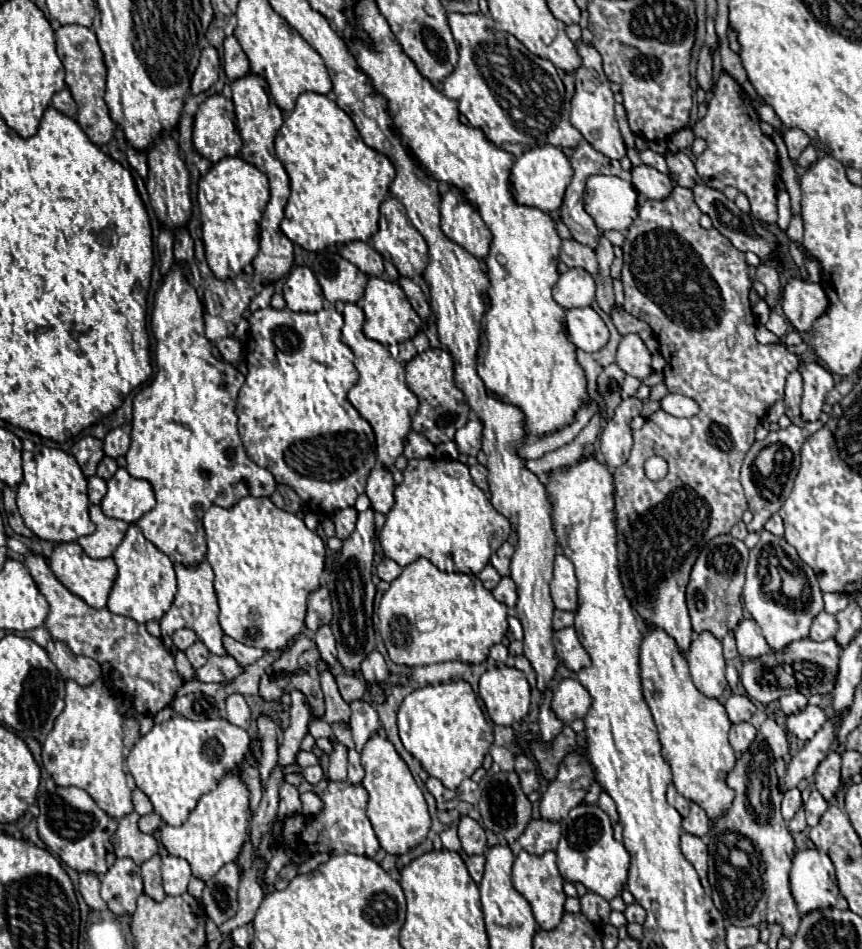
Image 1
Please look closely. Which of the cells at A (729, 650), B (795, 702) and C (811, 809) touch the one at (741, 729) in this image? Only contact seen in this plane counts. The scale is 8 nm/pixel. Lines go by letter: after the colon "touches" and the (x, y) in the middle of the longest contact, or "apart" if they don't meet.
A: apart
B: apart
C: apart

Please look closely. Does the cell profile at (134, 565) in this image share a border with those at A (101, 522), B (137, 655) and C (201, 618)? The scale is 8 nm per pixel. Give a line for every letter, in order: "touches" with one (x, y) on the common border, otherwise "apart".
A: touches (121, 541)
B: touches (124, 616)
C: touches (175, 593)

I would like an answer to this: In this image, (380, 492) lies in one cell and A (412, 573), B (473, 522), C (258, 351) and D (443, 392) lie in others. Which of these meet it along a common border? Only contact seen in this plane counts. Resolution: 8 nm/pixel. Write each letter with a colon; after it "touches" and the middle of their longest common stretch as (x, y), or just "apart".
A: apart
B: touches (393, 500)
C: touches (368, 476)
D: apart

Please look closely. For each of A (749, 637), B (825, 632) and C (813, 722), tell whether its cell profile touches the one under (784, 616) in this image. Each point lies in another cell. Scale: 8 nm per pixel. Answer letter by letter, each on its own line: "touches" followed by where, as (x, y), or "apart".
A: touches (760, 631)
B: touches (812, 622)
C: apart

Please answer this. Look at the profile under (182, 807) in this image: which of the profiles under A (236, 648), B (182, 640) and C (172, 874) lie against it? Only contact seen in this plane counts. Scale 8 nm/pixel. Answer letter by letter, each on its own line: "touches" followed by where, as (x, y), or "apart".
A: apart
B: apart
C: apart

